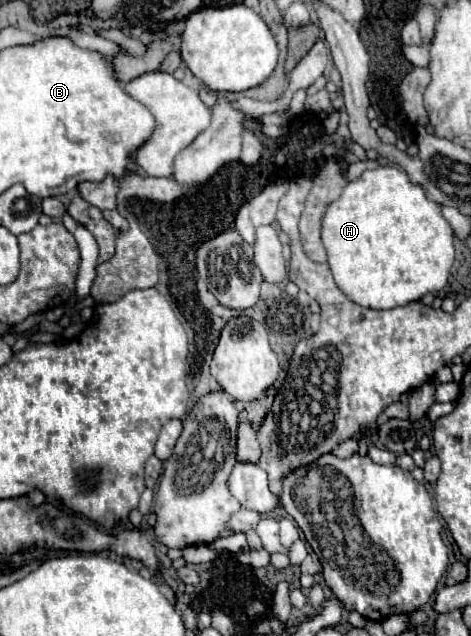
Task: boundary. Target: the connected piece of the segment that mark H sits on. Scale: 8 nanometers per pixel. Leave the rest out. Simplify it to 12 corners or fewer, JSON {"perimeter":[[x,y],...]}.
{"perimeter":[[394,165],[324,213],[340,291],[376,311],[446,287],[454,231]]}

